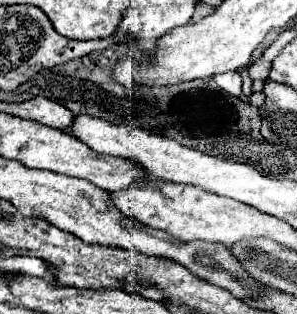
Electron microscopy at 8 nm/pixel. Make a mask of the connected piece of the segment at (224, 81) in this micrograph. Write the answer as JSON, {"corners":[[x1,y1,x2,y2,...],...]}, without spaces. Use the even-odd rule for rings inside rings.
{"corners":[[223,72,223,74,213,76,213,80,219,84,221,90,233,96,241,96,241,74,239,72]]}

